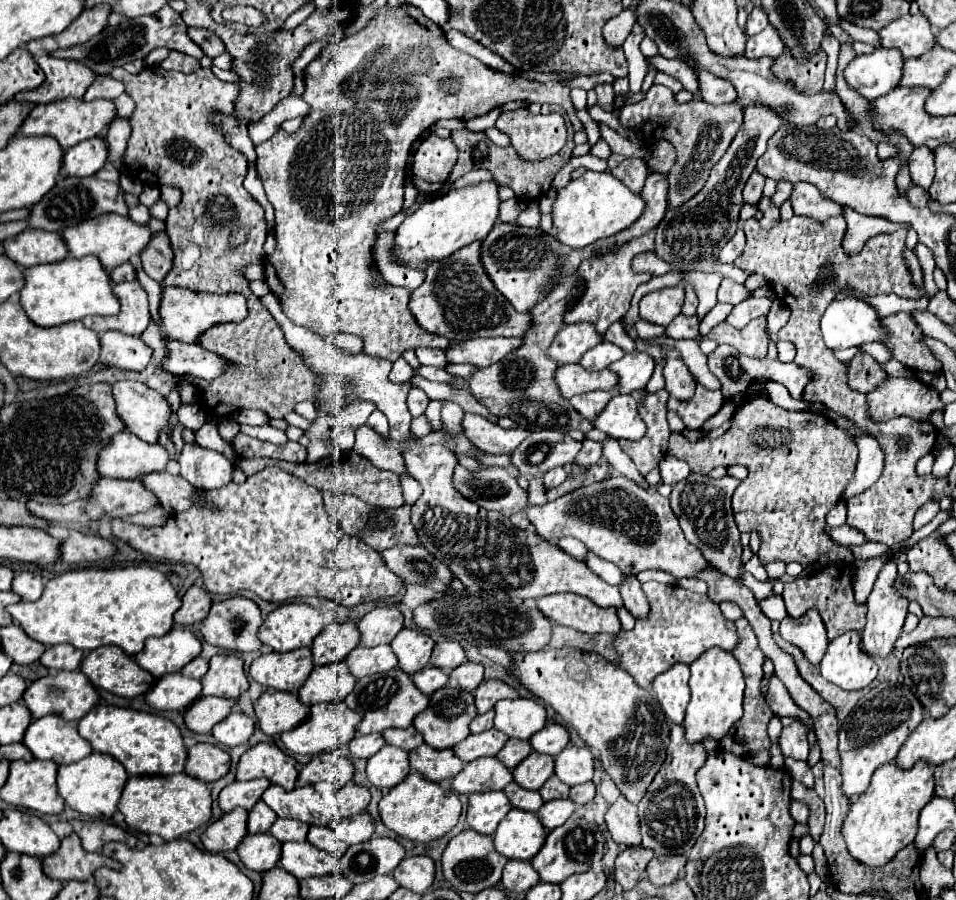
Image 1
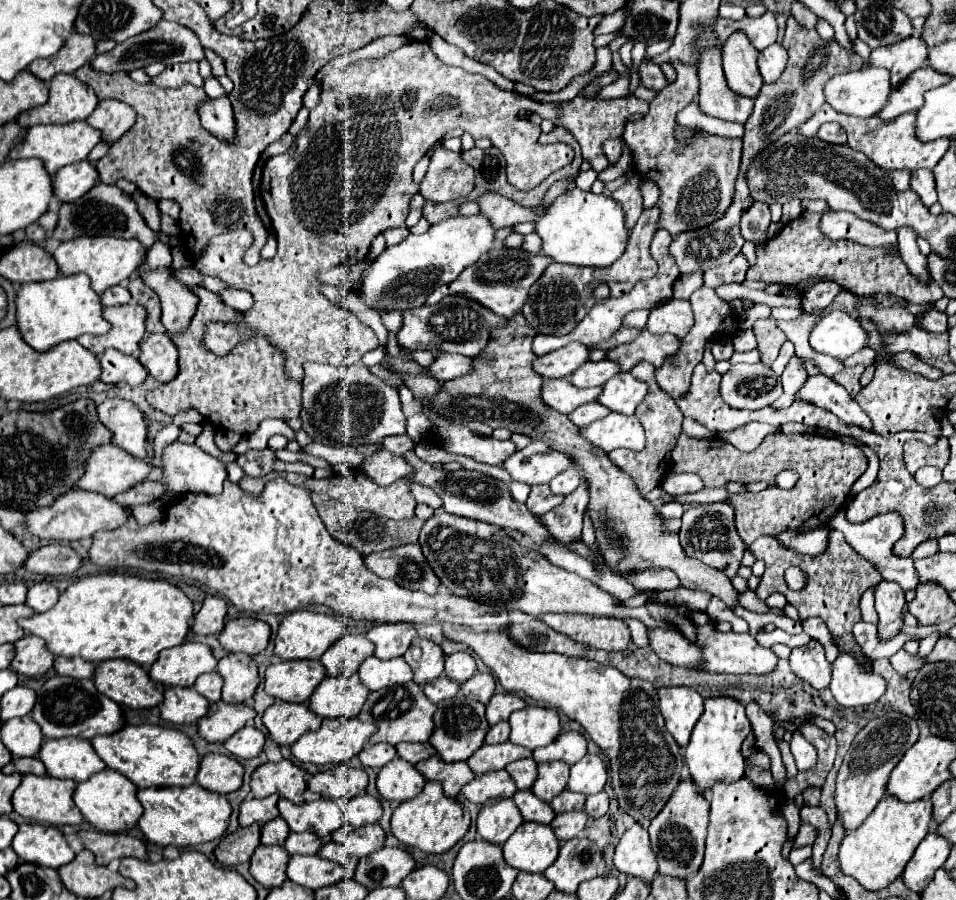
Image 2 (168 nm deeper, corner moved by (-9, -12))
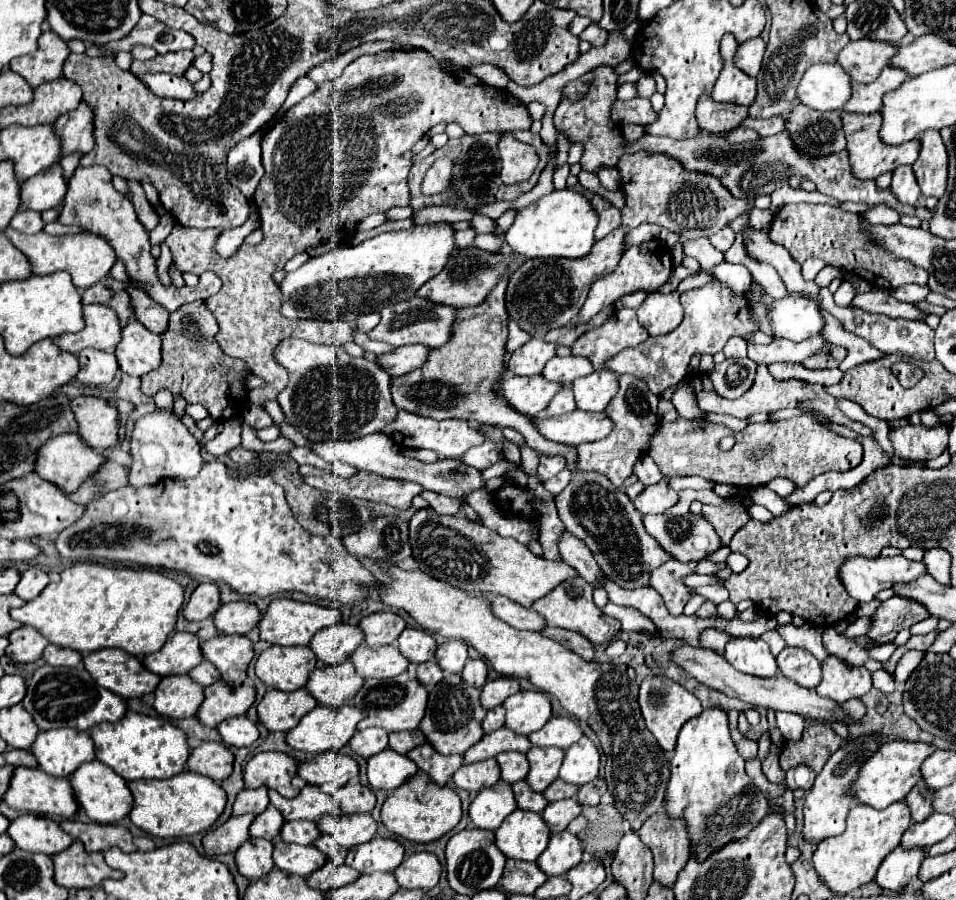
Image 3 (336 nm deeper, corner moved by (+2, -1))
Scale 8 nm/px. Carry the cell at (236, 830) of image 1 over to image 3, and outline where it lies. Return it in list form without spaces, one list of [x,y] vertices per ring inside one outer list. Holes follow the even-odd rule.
[[[240,815],[240,817],[230,817],[224,825],[208,831],[202,839],[204,851],[208,855],[222,855],[222,853],[234,853],[250,835],[248,827],[252,823],[254,815]]]

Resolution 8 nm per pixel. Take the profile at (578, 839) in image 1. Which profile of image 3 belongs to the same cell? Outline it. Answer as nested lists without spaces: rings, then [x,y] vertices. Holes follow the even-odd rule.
[[[560,831],[552,835],[548,849],[536,859],[536,863],[548,877],[558,877],[576,867],[582,861],[582,853],[580,839],[570,831]]]

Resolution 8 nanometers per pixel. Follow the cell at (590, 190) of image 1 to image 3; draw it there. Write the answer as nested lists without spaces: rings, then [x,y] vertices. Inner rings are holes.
[[[554,189],[552,193],[540,197],[536,203],[520,209],[512,227],[506,231],[506,243],[514,253],[524,255],[526,259],[534,257],[586,257],[596,239],[594,229],[598,225],[598,213],[592,207],[590,199],[572,189]]]

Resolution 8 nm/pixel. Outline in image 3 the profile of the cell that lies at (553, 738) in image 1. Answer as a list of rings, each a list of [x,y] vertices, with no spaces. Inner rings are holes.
[[[552,717],[540,731],[528,735],[532,745],[536,747],[558,747],[568,749],[582,737],[582,729],[574,719],[568,717]]]

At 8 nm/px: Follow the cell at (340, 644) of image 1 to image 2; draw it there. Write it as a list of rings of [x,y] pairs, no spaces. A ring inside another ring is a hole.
[[[343,636],[321,656],[327,676],[351,676],[361,662],[373,654],[373,644],[365,636]]]

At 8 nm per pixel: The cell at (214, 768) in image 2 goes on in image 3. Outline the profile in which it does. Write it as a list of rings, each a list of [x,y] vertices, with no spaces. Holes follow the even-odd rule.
[[[204,741],[200,747],[192,749],[188,757],[188,769],[192,773],[210,777],[214,781],[224,781],[232,773],[232,765],[234,753],[226,745],[214,741]]]

